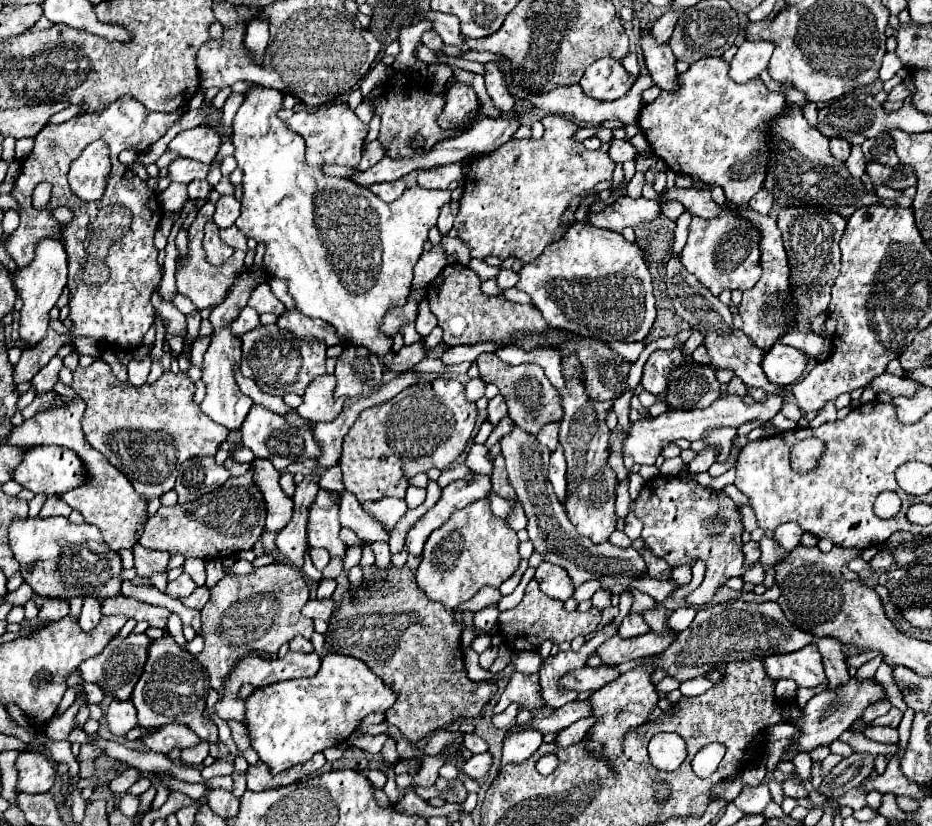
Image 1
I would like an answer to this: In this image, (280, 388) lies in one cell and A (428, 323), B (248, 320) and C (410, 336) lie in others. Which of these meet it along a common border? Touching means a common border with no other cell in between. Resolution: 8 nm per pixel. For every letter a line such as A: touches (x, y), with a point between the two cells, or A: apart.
A: apart
B: touches (250, 329)
C: apart

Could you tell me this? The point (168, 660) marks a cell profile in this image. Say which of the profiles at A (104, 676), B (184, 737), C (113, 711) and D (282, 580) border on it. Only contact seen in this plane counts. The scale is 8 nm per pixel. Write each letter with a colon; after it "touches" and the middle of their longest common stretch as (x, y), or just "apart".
A: touches (142, 669)
B: touches (178, 723)
C: touches (136, 711)
D: touches (205, 669)

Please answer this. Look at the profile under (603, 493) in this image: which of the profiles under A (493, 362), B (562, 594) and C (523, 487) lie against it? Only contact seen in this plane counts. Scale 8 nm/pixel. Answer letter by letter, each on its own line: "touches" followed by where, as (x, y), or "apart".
A: touches (561, 405)
B: apart
C: touches (577, 530)

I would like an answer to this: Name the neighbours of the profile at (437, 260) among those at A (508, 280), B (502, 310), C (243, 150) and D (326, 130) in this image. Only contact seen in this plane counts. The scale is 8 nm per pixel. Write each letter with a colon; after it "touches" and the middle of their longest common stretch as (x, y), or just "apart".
A: apart
B: touches (436, 277)
C: touches (413, 270)
D: apart

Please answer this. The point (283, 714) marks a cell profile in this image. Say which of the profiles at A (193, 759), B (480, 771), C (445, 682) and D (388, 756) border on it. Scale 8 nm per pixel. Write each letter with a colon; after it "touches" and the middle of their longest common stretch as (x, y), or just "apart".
A: apart
B: apart
C: touches (373, 671)
D: apart

